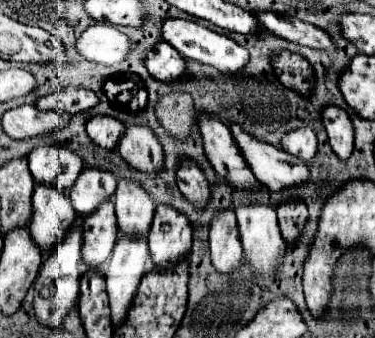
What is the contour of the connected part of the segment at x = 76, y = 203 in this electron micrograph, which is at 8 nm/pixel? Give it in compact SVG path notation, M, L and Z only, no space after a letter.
M83 167L79 179L69 189L69 199L79 215L89 215L101 201L113 195L117 179L111 171L101 167Z

